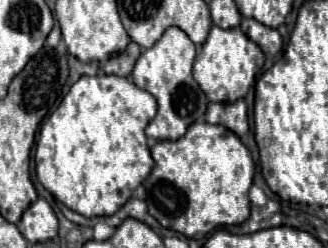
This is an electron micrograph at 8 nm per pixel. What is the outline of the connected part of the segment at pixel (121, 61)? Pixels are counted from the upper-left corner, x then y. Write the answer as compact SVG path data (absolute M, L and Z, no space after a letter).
M130 43L126 47L126 51L114 59L108 59L104 65L102 65L102 71L106 75L118 75L118 77L130 77L132 75L132 69L140 57L140 47L136 43Z

